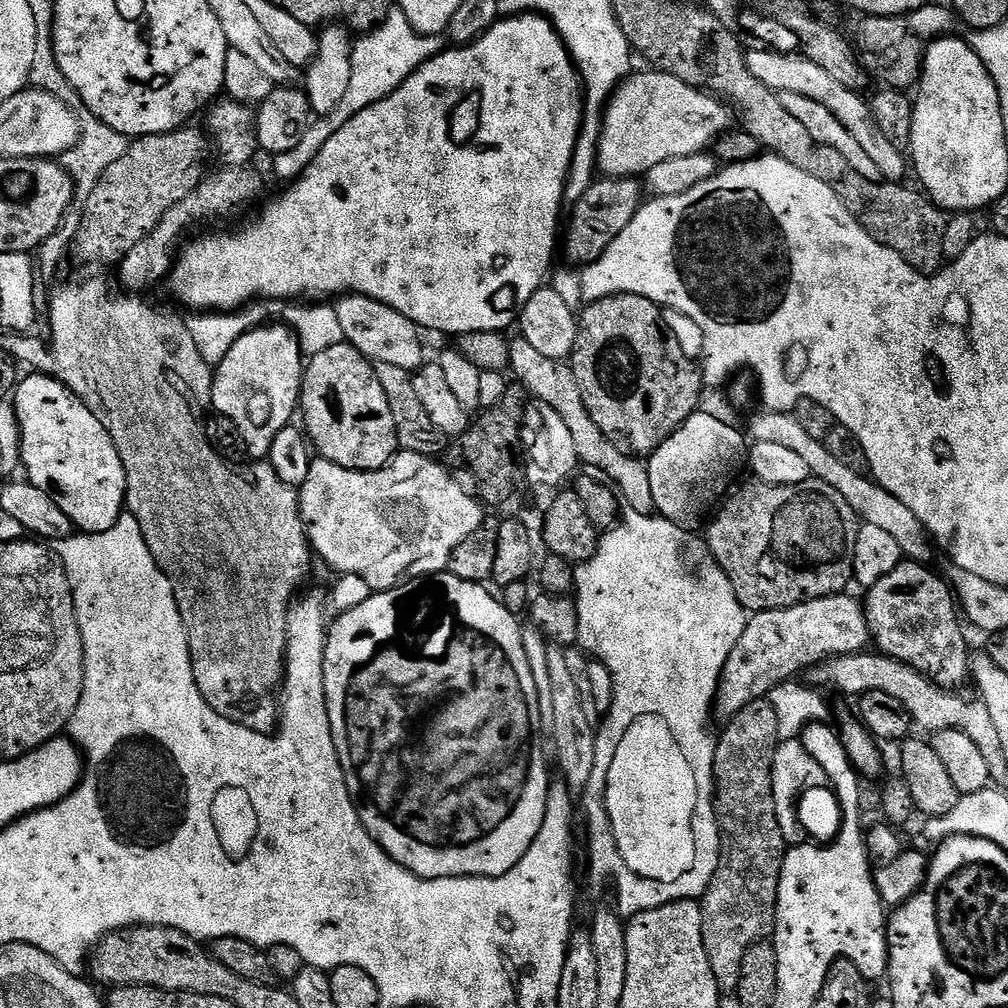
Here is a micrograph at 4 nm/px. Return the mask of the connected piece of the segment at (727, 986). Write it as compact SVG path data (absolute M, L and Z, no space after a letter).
M716 748L714 754L714 799L716 821L720 827L720 857L714 870L714 878L702 897L702 942L706 946L706 958L710 958L710 970L718 982L721 993L735 993L740 986L742 960L750 946L761 943L764 936L776 927L776 903L782 891L782 877L786 872L786 841L778 826L778 814L774 806L772 767L776 750L769 748Z

